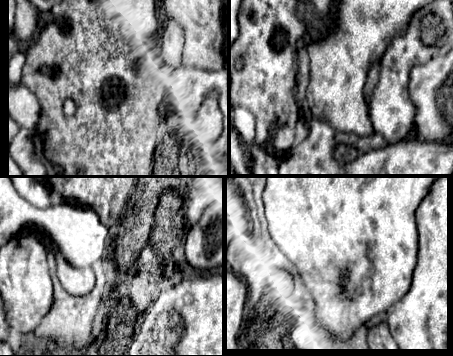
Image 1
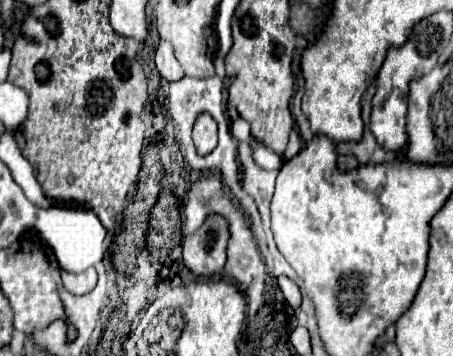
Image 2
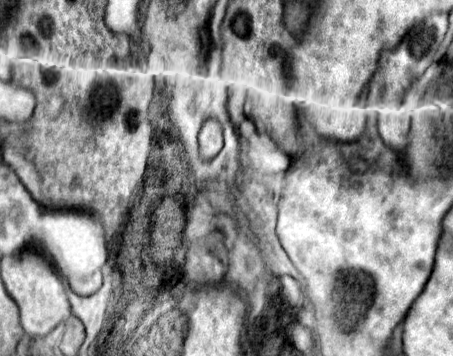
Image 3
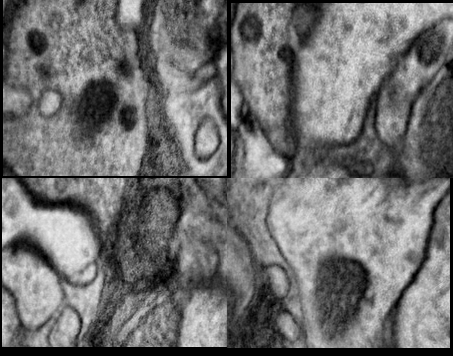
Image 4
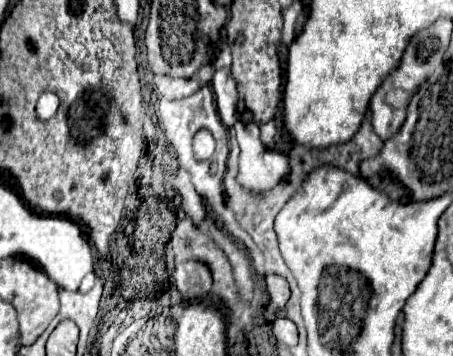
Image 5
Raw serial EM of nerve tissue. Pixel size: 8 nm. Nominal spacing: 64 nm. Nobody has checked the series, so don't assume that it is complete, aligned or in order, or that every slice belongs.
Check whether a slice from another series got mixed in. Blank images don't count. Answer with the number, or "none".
none

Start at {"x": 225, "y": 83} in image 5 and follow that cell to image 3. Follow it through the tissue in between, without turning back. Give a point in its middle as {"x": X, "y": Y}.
{"x": 236, "y": 98}

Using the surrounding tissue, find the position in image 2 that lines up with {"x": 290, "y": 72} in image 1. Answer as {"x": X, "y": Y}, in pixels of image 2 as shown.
{"x": 289, "y": 81}

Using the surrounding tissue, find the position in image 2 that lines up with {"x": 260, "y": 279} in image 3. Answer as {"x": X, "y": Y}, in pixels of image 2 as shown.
{"x": 254, "y": 278}

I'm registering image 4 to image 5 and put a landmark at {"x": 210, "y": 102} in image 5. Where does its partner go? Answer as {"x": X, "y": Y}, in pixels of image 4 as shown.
{"x": 213, "y": 100}

